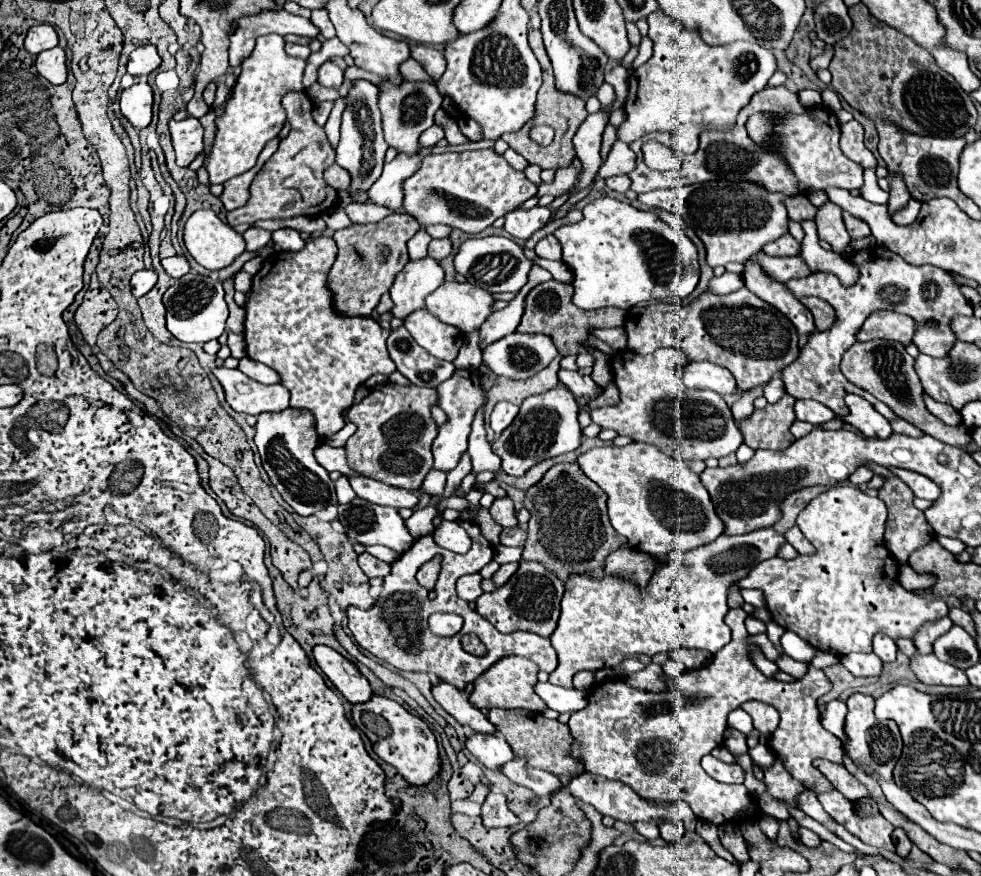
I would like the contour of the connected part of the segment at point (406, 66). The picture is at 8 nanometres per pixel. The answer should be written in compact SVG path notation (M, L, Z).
M409 58L409 60L405 60L401 66L399 66L399 70L401 70L401 74L405 76L405 78L409 78L409 80L431 80L427 74L421 74L421 64L419 62L415 62L413 58Z

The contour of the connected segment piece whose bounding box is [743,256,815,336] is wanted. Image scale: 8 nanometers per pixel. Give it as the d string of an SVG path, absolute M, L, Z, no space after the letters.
M755 256L751 260L747 260L747 264L743 268L743 282L753 294L761 296L765 302L769 302L779 312L783 312L793 322L793 326L797 328L799 334L809 336L815 330L815 324L811 320L811 312L807 312L807 308L803 308L803 304L791 294L791 290L783 282L773 280L759 266Z

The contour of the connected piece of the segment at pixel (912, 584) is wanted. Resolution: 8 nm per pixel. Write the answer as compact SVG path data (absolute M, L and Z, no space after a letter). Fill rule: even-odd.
M905 564L899 570L899 582L905 590L927 590L927 588L935 586L937 578L931 576L931 574L919 574L909 564Z

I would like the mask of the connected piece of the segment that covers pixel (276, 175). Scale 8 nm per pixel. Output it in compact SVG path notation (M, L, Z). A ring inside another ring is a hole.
M289 92L283 98L283 108L287 110L287 122L291 124L291 132L285 140L281 140L279 150L257 172L257 176L251 184L249 202L233 212L227 212L227 222L231 226L243 224L243 222L255 224L257 220L269 220L269 218L293 218L299 214L319 216L325 210L335 208L339 202L339 200L325 200L327 182L323 180L323 172L325 172L325 168L329 168L335 162L335 152L325 136L323 126L319 126L311 116L313 102L307 98L307 94ZM291 188L295 188L301 194L303 202L281 200L281 190L291 190Z

